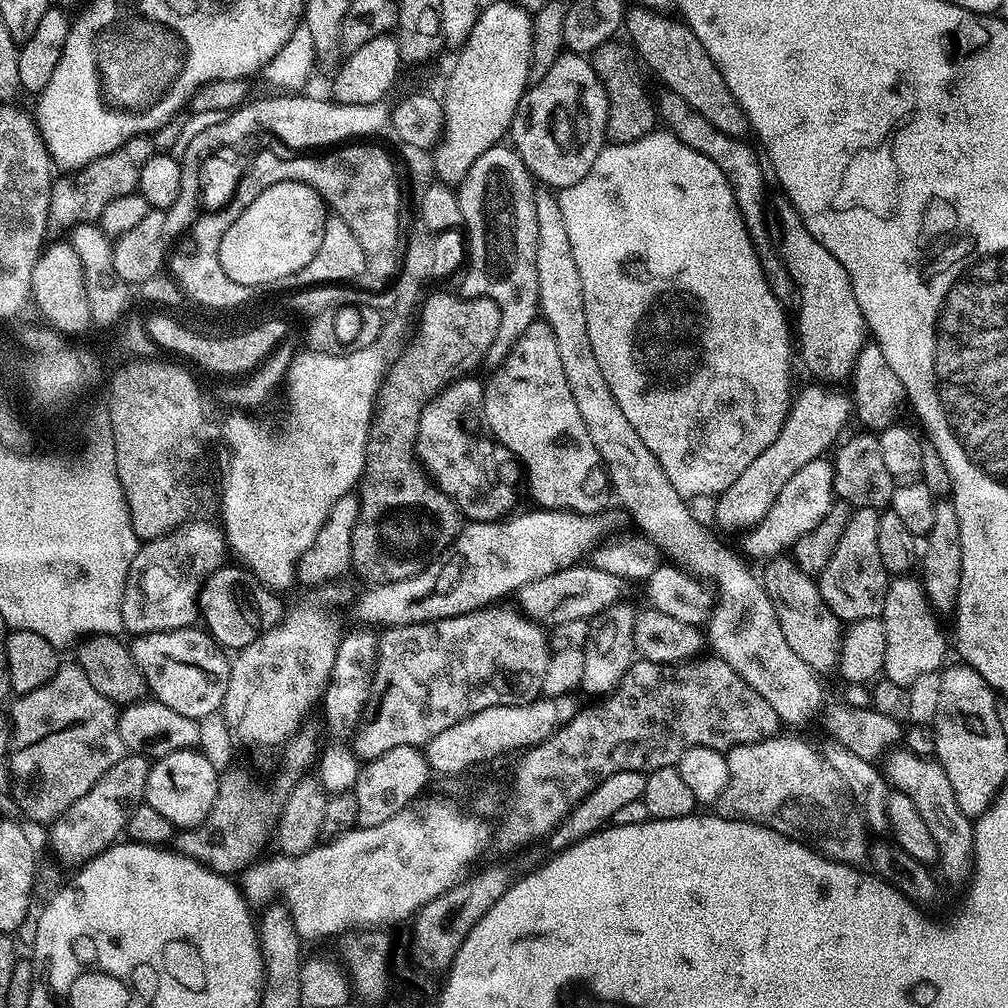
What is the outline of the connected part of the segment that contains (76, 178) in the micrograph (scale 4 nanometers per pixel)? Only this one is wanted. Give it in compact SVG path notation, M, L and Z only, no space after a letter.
M135 136L118 150L106 154L102 158L94 158L86 166L75 169L71 174L53 179L50 206L48 207L48 227L53 233L76 229L80 224L90 224L99 221L106 206L116 198L135 193L140 187L142 166L150 162L154 155L153 137Z

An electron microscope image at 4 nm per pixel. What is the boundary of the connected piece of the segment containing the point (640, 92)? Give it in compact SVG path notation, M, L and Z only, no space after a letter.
M609 42L598 46L591 52L590 59L594 74L598 74L608 99L607 139L613 144L625 144L634 142L645 136L647 132L653 131L658 124L658 112L654 107L653 99L651 102L647 92L640 85L635 70L632 69L633 57L630 55L629 49L627 47L624 49L622 45L616 43Z

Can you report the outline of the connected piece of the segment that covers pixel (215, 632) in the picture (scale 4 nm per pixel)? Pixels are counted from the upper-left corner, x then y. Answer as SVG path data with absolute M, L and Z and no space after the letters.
M221 566L204 581L204 587L200 589L200 616L208 635L221 648L239 650L254 642L254 638L258 638L264 629L273 628L280 623L282 611L280 612L280 600L276 597L279 595L273 589L253 578L243 566L228 567Z

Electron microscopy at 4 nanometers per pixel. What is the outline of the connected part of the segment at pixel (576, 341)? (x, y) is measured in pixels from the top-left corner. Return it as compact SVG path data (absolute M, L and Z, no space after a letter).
M540 192L536 196L536 217L538 218L538 246L536 247L536 269L538 270L538 294L540 295L539 315L548 321L550 330L554 330L554 342L558 342L558 354L562 358L562 371L566 374L566 382L570 385L570 394L574 394L574 402L578 402L578 414L582 414L582 422L586 422L586 434L590 434L590 442L594 442L594 450L598 450L600 462L608 474L611 495L620 499L620 504L632 515L632 520L641 528L643 535L649 540L660 540L660 544L668 544L668 552L672 548L684 548L684 564L692 564L688 556L692 556L692 548L716 548L721 537L715 531L707 532L692 517L687 508L685 497L674 490L670 478L662 470L658 458L638 438L638 430L630 426L626 414L622 414L622 406L614 398L608 384L596 381L598 358L594 358L594 346L590 346L590 330L586 330L586 306L582 294L582 278L578 274L578 265L574 262L574 249L570 247L570 234L566 234L566 224L562 219L559 199L550 192Z

